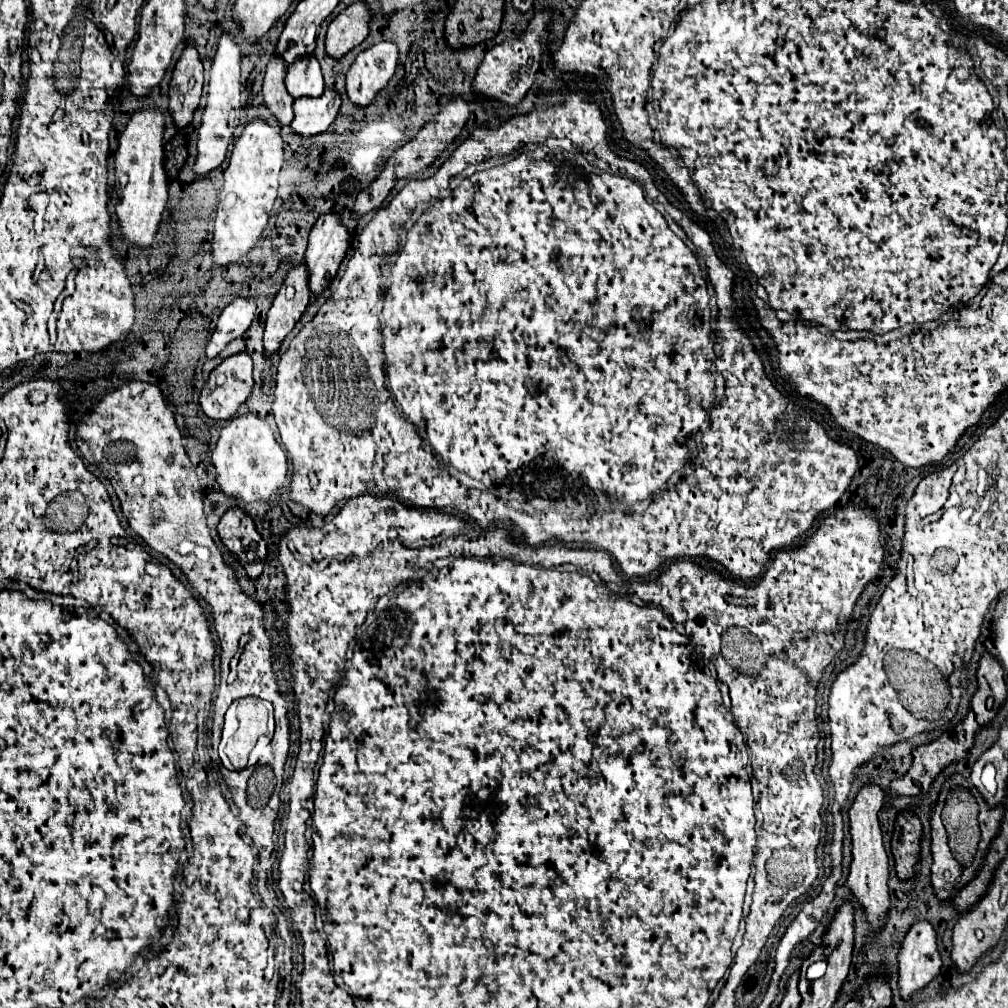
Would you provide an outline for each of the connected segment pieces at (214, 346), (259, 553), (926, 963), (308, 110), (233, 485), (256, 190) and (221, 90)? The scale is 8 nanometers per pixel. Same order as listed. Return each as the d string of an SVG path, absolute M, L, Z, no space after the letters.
M234 298L222 310L222 314L218 318L216 330L212 332L210 344L206 348L206 356L216 358L230 340L242 336L250 328L254 316L256 316L256 300L254 298Z
M238 506L224 512L218 524L220 540L238 556L250 578L258 578L266 560L266 542L258 534L254 520Z
M916 920L898 948L900 994L908 1000L924 988L938 972L942 960L936 950L936 932L928 920Z
M326 88L322 96L310 98L302 96L294 102L294 120L292 130L302 136L324 132L340 110L340 94L336 90Z
M254 414L230 418L222 426L218 444L212 450L212 464L216 466L220 490L244 502L276 502L276 496L280 494L288 476L288 460L282 446L276 442L270 426Z
M254 118L244 126L244 132L234 144L230 164L224 170L224 186L220 188L218 194L218 214L214 222L214 238L212 238L212 252L214 252L214 262L220 266L238 262L246 252L256 246L256 242L262 238L262 230L268 224L270 210L276 200L276 190L278 190L278 172L284 162L284 152L282 152L282 136L274 126L270 126L264 118Z
M224 32L220 42L218 42L218 52L212 62L212 72L210 72L210 88L208 88L208 98L206 98L206 108L198 132L198 158L194 164L196 174L208 174L210 170L218 168L226 156L226 148L236 134L236 126L240 122L240 46L234 42L232 34Z

